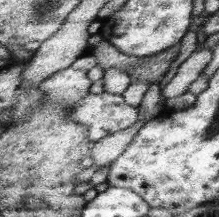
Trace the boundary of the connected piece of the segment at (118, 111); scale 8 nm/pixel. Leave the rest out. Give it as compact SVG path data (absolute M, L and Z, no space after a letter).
M105 91L86 97L72 113L77 123L89 127L89 135L96 142L113 136L113 133L133 128L141 117L141 109L129 105L124 95Z

